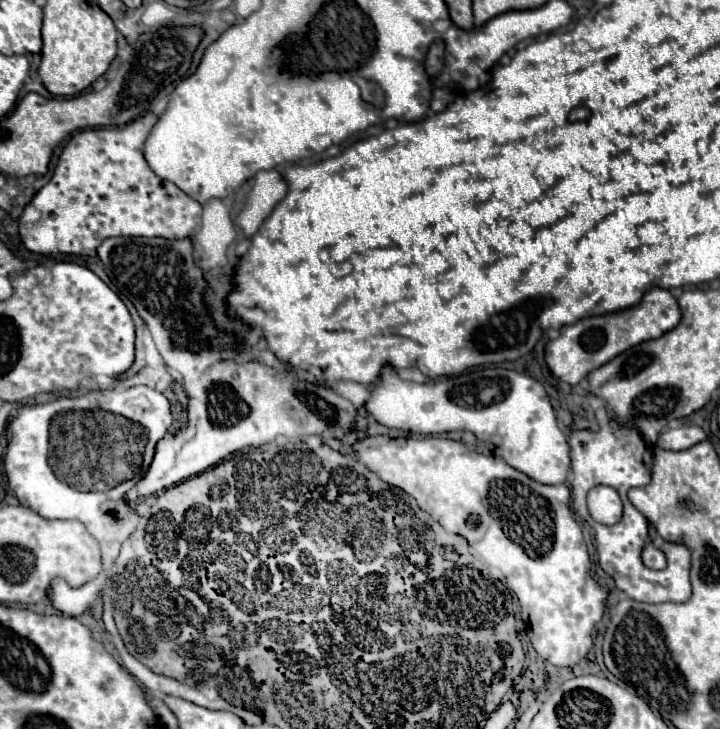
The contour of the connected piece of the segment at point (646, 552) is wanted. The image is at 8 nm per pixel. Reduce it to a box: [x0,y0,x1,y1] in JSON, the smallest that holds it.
[643,543,667,569]

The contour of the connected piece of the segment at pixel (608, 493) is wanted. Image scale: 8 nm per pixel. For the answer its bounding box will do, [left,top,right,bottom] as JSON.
[587,485,623,525]

